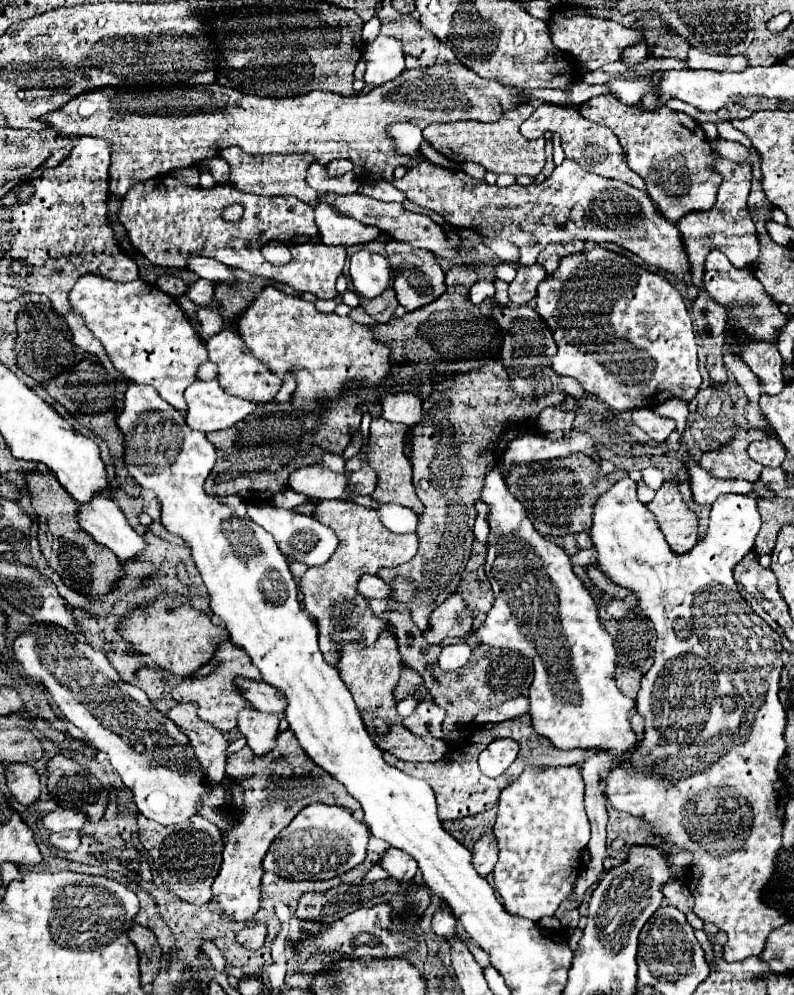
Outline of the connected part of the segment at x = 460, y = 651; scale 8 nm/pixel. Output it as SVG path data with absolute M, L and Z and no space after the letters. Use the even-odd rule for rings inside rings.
M457 643L457 645L447 645L443 647L441 651L441 657L439 657L439 665L443 669L459 669L465 659L469 657L471 653L471 647L465 645L465 643Z

